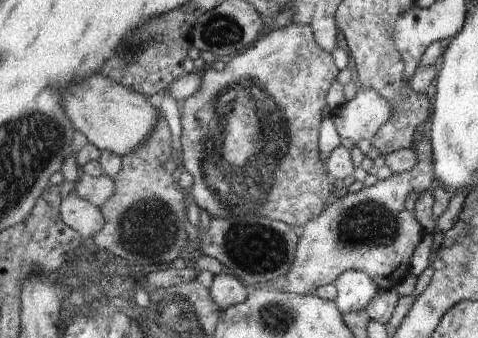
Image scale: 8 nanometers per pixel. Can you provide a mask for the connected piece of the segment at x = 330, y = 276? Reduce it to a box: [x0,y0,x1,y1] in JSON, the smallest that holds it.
[275,132,434,296]

